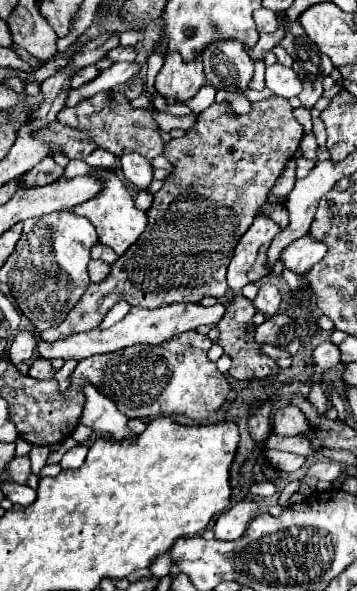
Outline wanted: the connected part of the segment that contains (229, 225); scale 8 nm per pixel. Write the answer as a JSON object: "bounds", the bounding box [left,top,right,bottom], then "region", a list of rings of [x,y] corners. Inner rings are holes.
{"bounds":[40,97,304,341],"region":[[[272,97],[252,105],[248,115],[232,119],[222,103],[212,103],[198,113],[196,123],[184,137],[172,139],[164,145],[162,155],[172,163],[172,171],[164,181],[164,187],[154,193],[154,201],[148,215],[148,225],[128,251],[118,257],[110,267],[110,273],[100,283],[90,283],[78,305],[66,315],[66,319],[40,333],[42,341],[60,341],[74,333],[96,329],[104,315],[118,303],[126,301],[134,307],[158,309],[170,303],[200,303],[202,297],[224,297],[226,293],[226,269],[232,259],[234,247],[240,237],[250,229],[250,223],[268,201],[268,191],[284,171],[286,163],[298,151],[304,137],[302,125],[294,119],[292,107],[282,97]]]}

